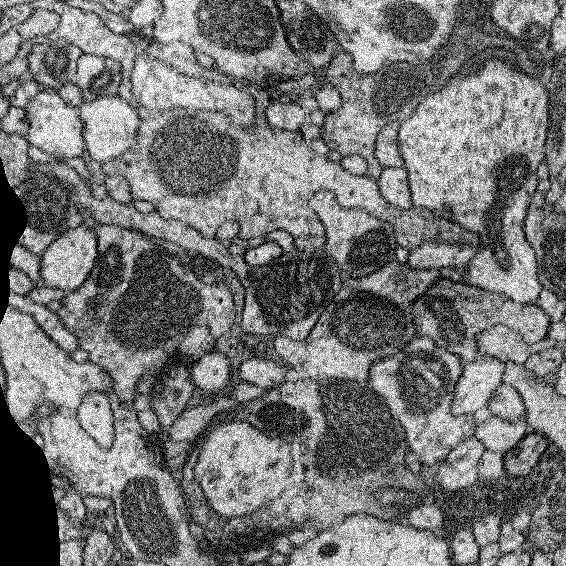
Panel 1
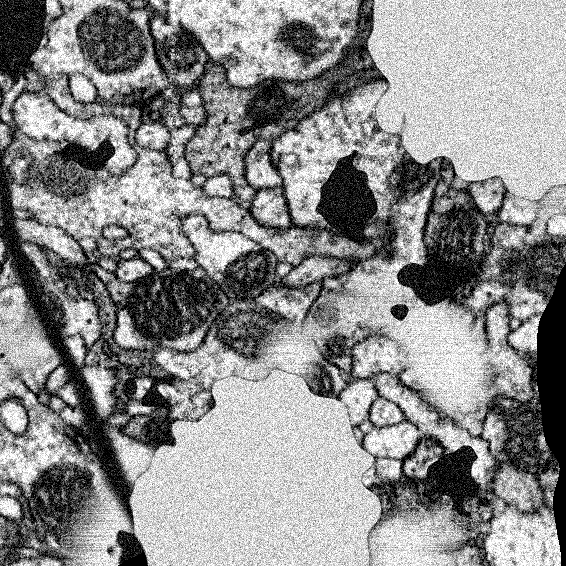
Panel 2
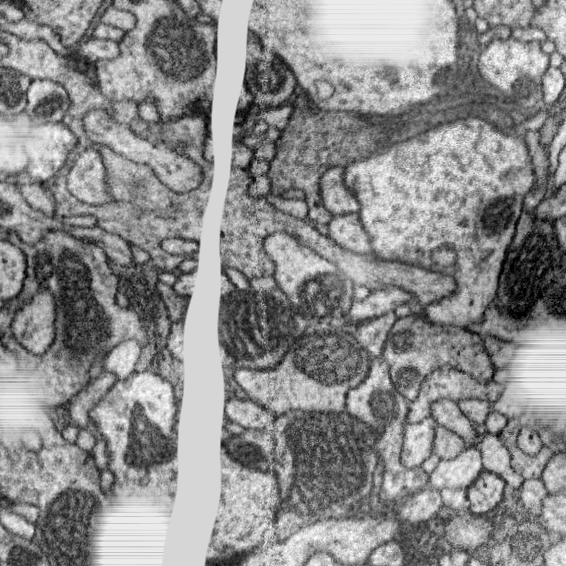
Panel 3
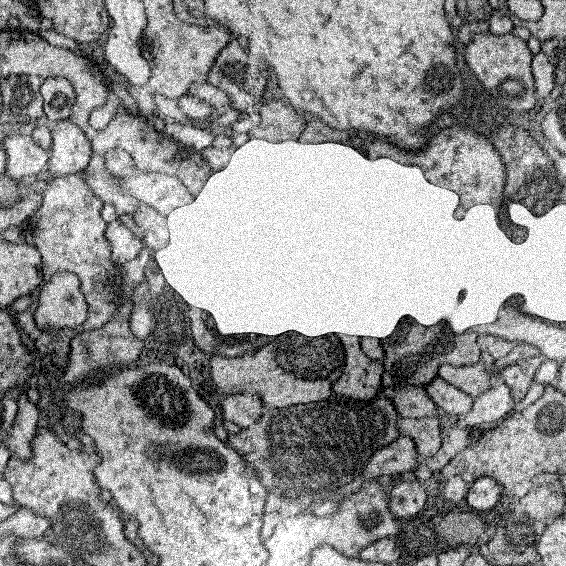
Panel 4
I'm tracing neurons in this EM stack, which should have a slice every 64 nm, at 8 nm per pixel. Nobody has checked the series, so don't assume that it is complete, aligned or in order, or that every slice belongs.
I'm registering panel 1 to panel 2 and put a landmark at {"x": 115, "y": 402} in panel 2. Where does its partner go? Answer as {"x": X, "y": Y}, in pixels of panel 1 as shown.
{"x": 238, "y": 383}

